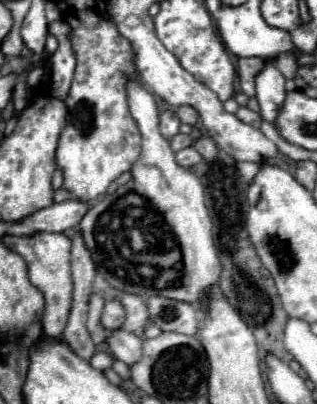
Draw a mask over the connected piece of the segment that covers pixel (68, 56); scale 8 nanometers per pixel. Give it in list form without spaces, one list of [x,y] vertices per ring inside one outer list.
[[[66,21],[50,23],[50,33],[58,39],[58,49],[50,57],[50,77],[52,77],[52,91],[54,97],[64,99],[76,69],[76,53],[72,49],[72,29]]]

